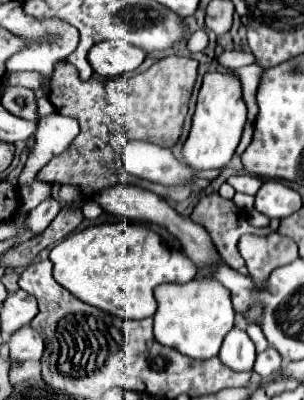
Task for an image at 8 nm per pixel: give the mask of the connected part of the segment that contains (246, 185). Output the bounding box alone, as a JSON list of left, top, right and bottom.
[227,174,263,196]

